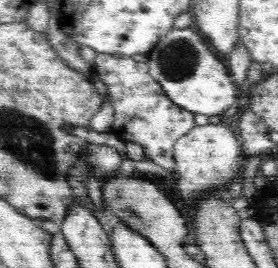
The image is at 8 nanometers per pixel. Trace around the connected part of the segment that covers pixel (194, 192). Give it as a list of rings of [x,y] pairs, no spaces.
[[[222,122],[191,128],[175,143],[173,158],[175,166],[172,176],[175,178],[175,190],[183,200],[193,205],[205,192],[218,189],[226,191],[246,161],[238,135]]]

